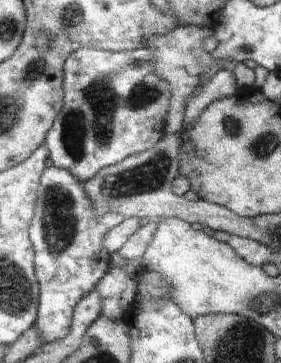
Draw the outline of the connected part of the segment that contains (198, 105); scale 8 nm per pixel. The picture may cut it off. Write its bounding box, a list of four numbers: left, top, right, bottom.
[183,69,237,130]

